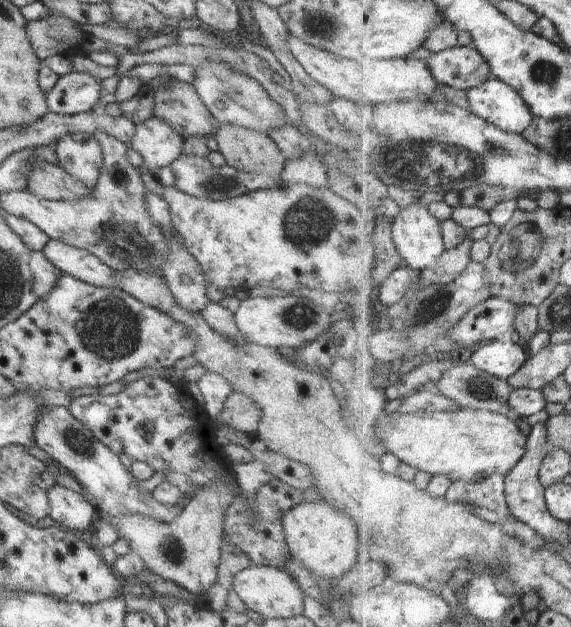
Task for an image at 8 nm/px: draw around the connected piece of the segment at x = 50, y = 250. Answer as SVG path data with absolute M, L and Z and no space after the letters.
M49 239L41 254L46 256L46 260L57 271L74 276L85 284L99 288L120 289L116 284L114 271L90 252Z

